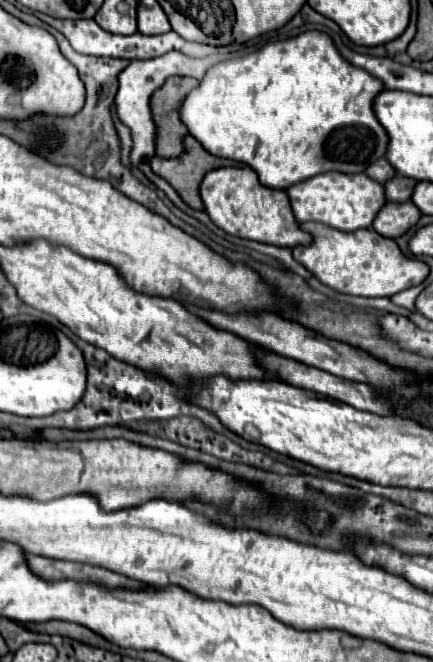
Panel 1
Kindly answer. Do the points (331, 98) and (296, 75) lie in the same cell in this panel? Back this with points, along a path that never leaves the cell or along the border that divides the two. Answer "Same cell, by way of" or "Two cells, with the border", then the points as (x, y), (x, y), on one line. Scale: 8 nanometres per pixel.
Same cell, by way of (330, 99)

